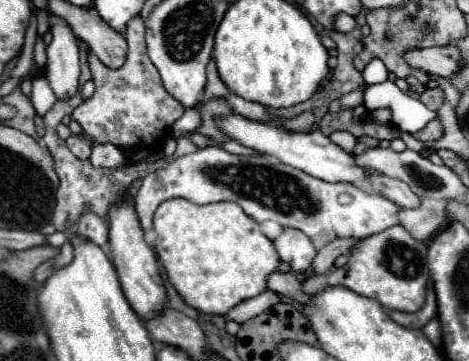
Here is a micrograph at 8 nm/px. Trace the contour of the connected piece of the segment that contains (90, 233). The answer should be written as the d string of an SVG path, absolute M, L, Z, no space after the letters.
M86 213L76 223L74 235L78 235L84 241L90 241L90 243L94 243L98 247L104 247L108 243L108 225L98 215Z

